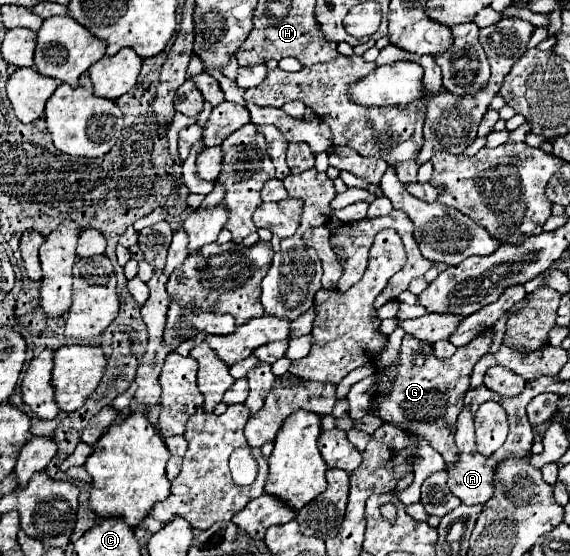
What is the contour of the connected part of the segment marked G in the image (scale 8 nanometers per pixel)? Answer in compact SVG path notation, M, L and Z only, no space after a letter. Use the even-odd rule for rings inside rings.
M488 329L484 337L472 339L468 345L458 347L456 353L448 359L438 359L434 355L434 349L430 343L420 341L412 335L404 335L402 347L398 353L398 365L396 365L396 377L390 381L386 369L378 369L376 375L380 377L380 387L374 399L378 401L376 409L384 423L394 423L396 427L404 429L406 433L424 437L446 461L446 465L456 461L456 445L454 445L454 431L456 431L456 417L464 405L464 395L470 389L470 373L476 361L488 353L492 345L494 331ZM422 353L426 357L422 367L414 365L414 355Z

